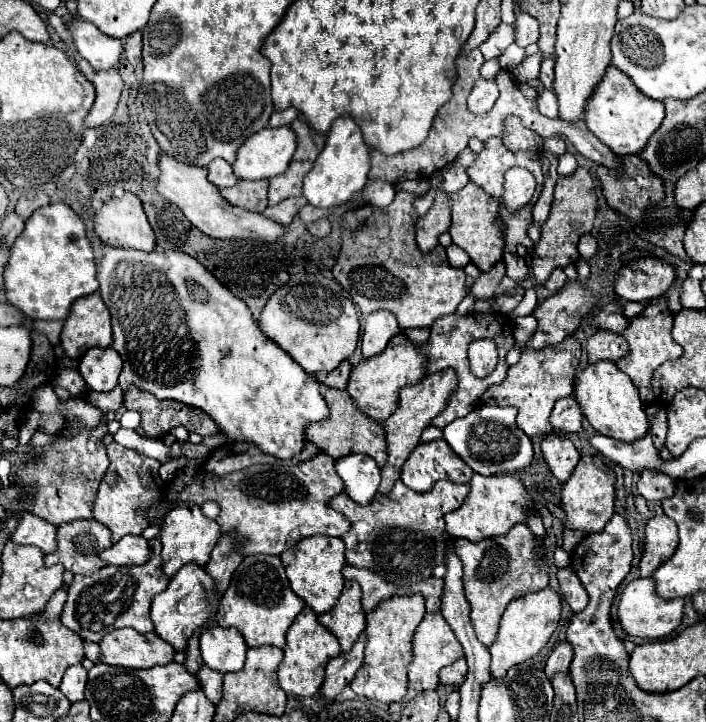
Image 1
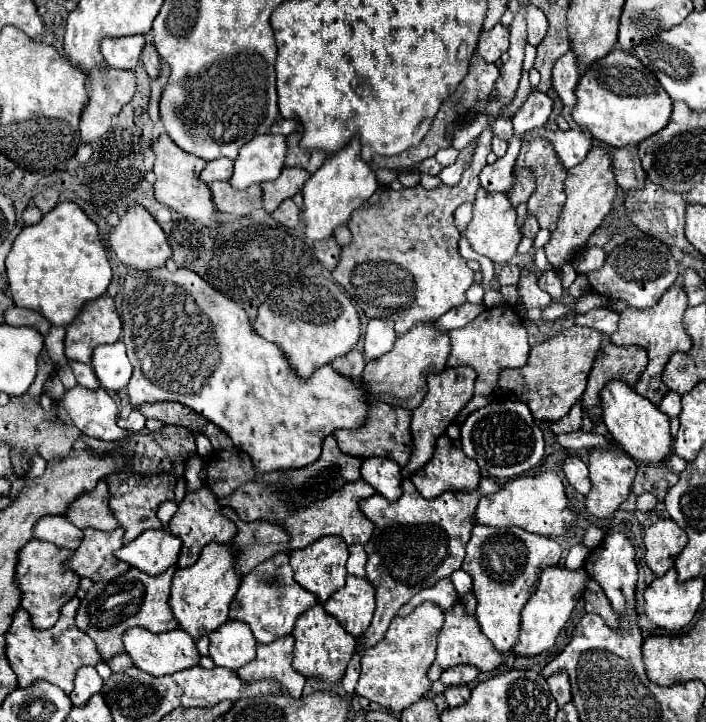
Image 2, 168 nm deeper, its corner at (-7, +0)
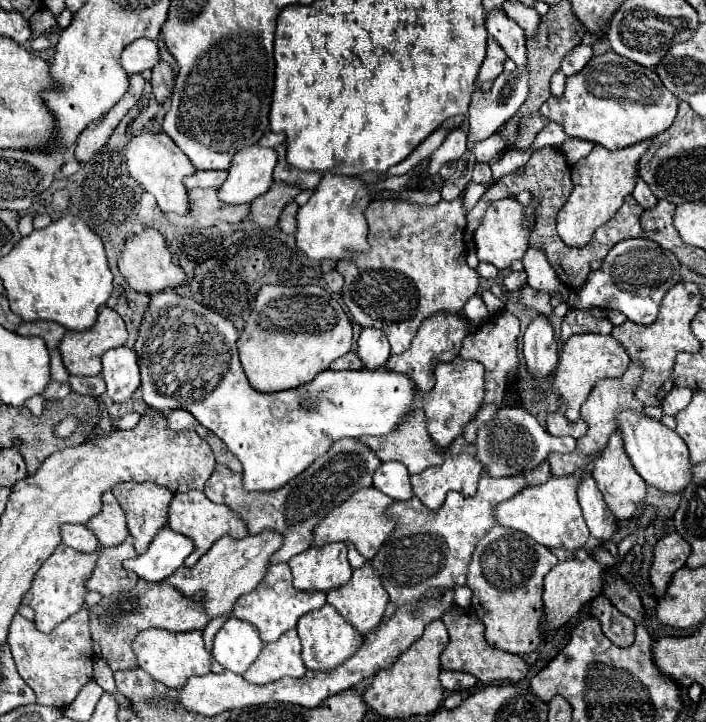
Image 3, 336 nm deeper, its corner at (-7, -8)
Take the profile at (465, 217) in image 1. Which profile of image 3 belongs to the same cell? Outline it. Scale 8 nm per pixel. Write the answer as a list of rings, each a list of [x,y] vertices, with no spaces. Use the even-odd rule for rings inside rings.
[[[505,198],[505,200],[495,200],[489,204],[489,208],[485,210],[485,216],[481,218],[481,224],[477,226],[473,240],[475,240],[475,250],[477,250],[477,258],[479,262],[489,262],[493,266],[497,266],[499,270],[505,270],[511,266],[513,260],[523,258],[525,250],[527,250],[527,230],[525,230],[525,218],[529,218],[533,222],[533,210],[535,210],[537,200],[533,198],[529,206],[519,204],[513,198]]]

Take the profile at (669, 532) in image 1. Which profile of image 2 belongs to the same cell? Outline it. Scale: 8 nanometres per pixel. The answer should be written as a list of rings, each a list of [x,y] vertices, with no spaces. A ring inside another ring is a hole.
[[[659,520],[645,532],[645,562],[657,574],[663,576],[673,568],[675,558],[687,546],[687,534],[673,520]]]

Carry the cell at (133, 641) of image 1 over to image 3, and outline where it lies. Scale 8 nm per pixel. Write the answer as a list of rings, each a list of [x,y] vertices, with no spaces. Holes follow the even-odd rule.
[[[149,628],[137,634],[133,640],[133,652],[137,656],[139,668],[143,668],[147,674],[151,674],[155,680],[163,682],[169,688],[181,688],[189,676],[203,676],[209,674],[211,668],[211,654],[203,646],[201,632],[181,632],[171,634],[159,628]]]

